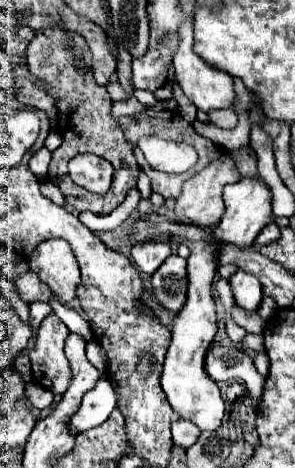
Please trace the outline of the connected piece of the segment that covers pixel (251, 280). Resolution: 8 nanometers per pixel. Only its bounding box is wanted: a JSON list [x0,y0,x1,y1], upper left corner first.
[230,270,264,312]

